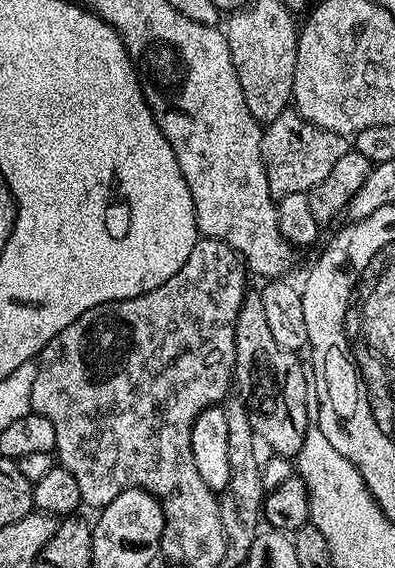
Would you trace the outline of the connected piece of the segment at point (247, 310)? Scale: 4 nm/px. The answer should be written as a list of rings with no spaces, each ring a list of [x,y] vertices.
[[[250,292],[241,304],[239,319],[235,323],[235,367],[233,380],[235,389],[241,392],[240,400],[249,412],[251,427],[256,436],[270,445],[276,456],[288,459],[296,458],[297,452],[303,447],[303,439],[307,435],[307,427],[311,424],[311,393],[305,382],[305,369],[296,352],[279,347],[275,343],[275,335],[271,335],[271,326],[267,323],[267,314],[263,312],[260,292]]]

